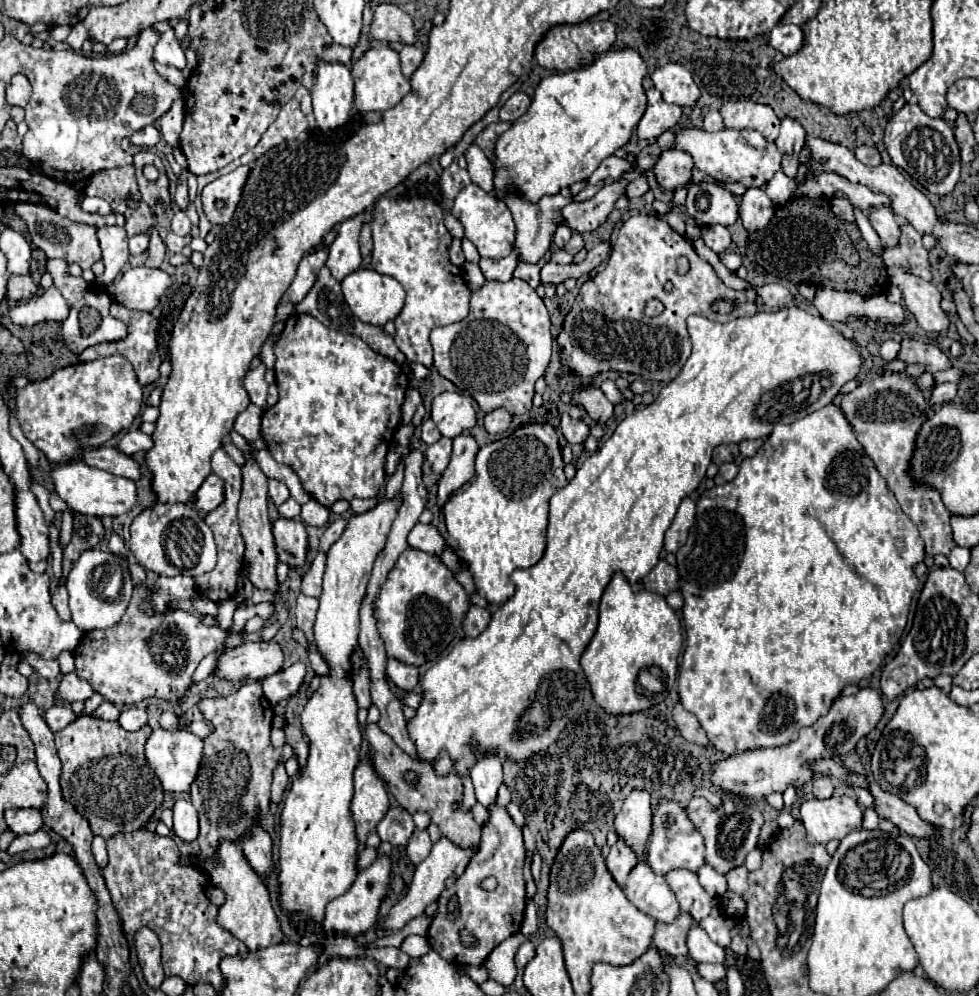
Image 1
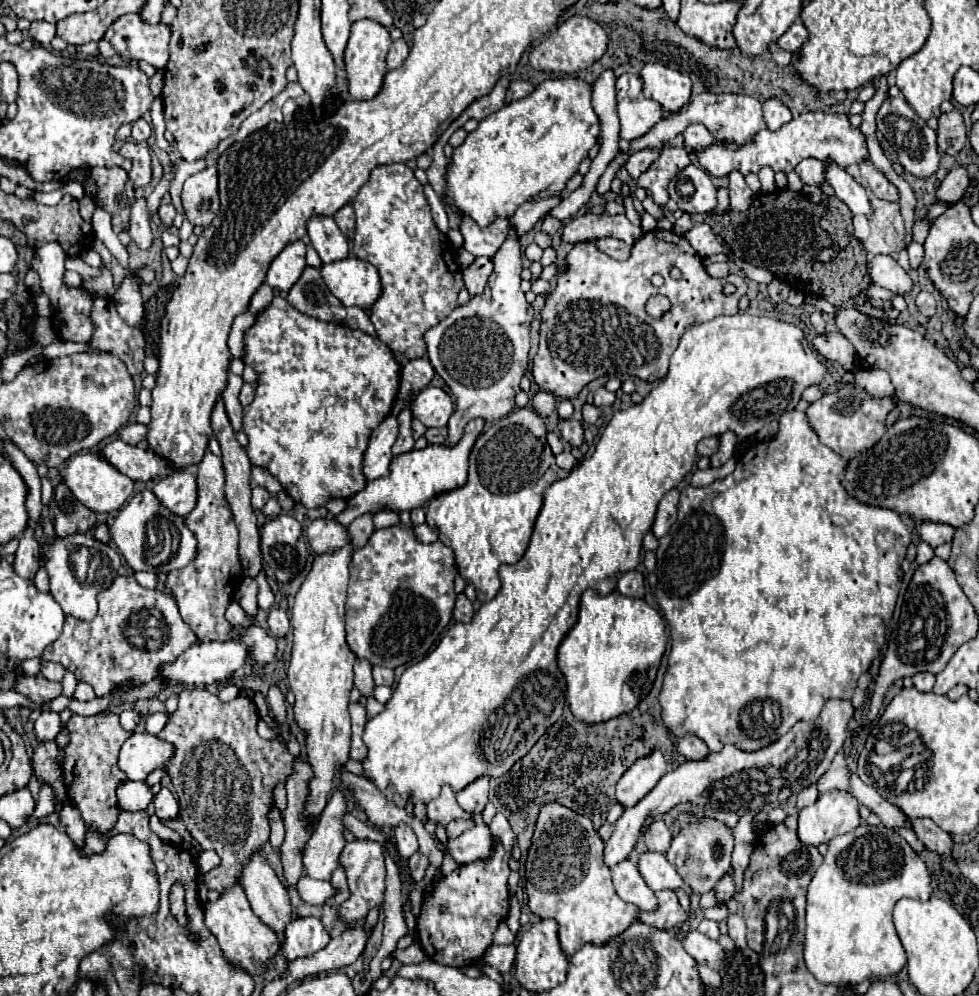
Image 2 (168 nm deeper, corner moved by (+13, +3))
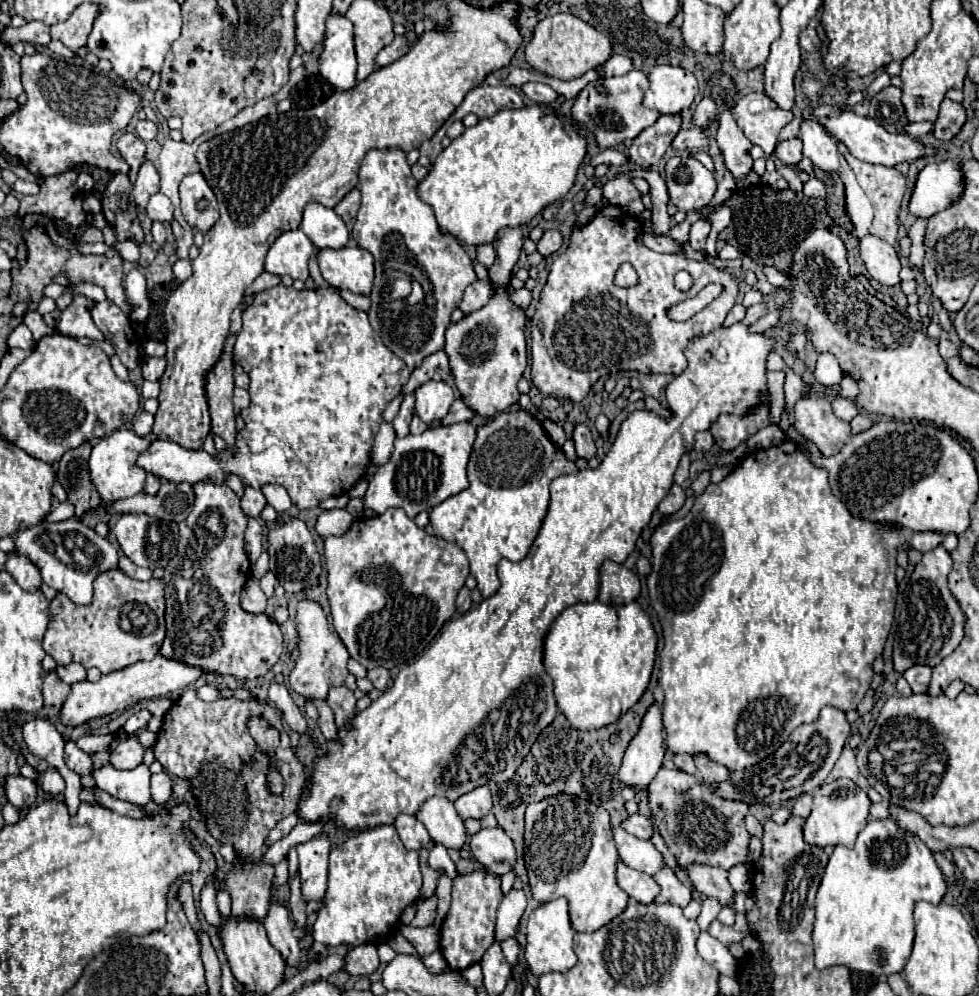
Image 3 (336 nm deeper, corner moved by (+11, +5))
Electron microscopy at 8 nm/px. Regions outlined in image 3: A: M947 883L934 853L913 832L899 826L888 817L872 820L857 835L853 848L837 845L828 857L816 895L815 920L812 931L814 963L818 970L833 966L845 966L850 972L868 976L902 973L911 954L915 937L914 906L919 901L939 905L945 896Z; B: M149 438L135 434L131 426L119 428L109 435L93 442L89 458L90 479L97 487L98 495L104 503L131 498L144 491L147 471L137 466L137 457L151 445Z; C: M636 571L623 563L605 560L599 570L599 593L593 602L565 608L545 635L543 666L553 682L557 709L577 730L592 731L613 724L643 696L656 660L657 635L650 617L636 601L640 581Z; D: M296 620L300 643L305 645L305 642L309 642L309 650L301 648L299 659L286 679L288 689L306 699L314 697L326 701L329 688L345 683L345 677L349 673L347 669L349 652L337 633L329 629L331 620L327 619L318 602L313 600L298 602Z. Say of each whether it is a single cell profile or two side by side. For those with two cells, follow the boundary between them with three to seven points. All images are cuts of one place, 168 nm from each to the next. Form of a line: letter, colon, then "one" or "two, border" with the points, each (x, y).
A: one
B: one
C: two, border (596, 599), (607, 604), (624, 604), (635, 601)
D: one

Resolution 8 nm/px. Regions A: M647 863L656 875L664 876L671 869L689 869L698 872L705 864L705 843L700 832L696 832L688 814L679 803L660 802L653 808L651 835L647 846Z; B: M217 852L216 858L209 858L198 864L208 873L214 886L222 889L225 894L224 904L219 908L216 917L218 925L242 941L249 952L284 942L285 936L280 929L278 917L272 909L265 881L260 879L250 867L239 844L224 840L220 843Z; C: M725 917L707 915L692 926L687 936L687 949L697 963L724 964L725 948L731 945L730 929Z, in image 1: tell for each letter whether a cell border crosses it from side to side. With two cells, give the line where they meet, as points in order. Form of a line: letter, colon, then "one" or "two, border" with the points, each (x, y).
A: one
B: one
C: two, border (698, 922), (699, 926), (724, 948)

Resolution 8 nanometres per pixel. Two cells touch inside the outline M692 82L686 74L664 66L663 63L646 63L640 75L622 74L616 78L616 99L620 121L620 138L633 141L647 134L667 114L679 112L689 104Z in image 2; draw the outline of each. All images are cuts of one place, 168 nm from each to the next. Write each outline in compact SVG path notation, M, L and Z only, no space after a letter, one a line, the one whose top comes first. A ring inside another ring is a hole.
M663 63L644 64L640 77L643 95L659 102L667 114L679 112L693 97L691 79Z
M636 74L616 78L616 99L620 138L633 141L647 134L666 115L659 102L643 95L642 79Z

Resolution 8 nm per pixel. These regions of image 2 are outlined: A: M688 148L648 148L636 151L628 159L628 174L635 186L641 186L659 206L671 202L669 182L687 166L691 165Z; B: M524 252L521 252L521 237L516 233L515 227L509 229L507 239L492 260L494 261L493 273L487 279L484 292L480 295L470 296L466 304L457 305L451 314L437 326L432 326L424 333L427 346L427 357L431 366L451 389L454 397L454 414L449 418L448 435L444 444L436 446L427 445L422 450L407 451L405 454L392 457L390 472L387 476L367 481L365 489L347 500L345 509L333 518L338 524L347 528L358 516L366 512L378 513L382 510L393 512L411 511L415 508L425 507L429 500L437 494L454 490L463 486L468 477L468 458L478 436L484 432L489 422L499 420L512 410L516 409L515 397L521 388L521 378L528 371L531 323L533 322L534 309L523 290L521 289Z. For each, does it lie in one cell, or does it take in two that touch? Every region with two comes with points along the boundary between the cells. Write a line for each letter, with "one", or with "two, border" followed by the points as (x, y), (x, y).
A: two, border (660, 149), (658, 156), (635, 182)
B: two, border (488, 422), (482, 417), (473, 417), (464, 426), (456, 444), (444, 445)

